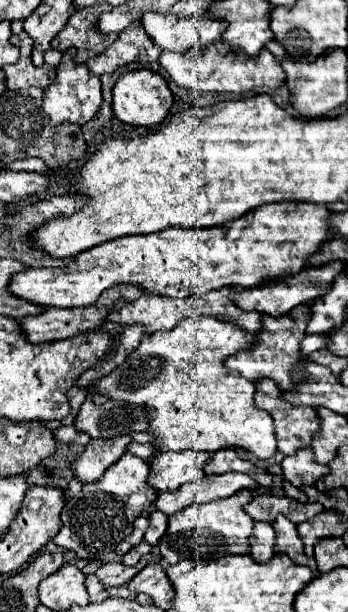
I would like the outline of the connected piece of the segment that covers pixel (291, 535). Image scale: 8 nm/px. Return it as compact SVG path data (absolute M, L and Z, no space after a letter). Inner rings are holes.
M281 515L281 517L277 517L273 527L277 533L277 551L289 555L297 565L309 565L317 573L317 563L313 559L309 559L303 551L303 539L297 531L297 525L291 519L287 519L285 515Z

